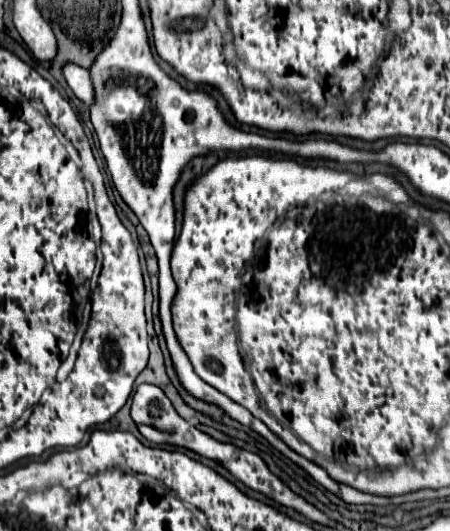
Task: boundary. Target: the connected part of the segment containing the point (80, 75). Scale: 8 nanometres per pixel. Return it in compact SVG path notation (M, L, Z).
M64 63L62 75L64 75L68 87L74 91L74 95L90 105L92 97L94 97L94 91L92 91L92 83L90 83L90 77L88 77L88 71L84 67L80 67L80 65Z

